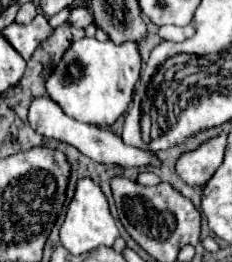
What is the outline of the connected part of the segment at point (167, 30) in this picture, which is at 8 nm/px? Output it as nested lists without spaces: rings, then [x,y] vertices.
[[[189,24],[189,26],[183,26],[183,28],[171,28],[171,26],[161,26],[159,30],[159,36],[163,40],[169,40],[169,42],[183,42],[187,38],[191,38],[195,34],[195,26]]]

